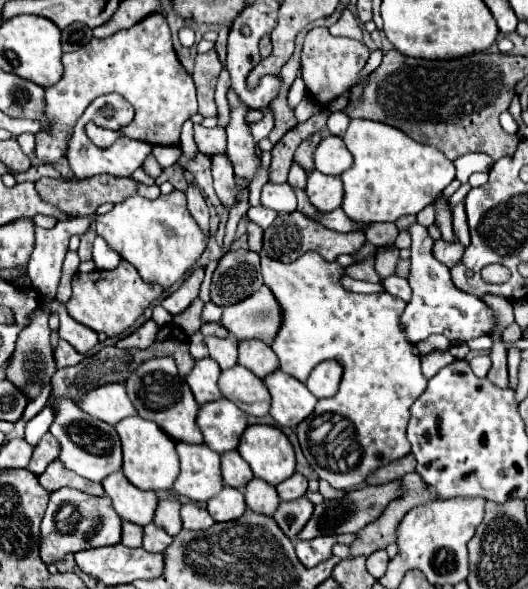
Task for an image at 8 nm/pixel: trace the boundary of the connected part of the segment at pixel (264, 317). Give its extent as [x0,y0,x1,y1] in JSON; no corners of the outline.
[220,286,278,346]

